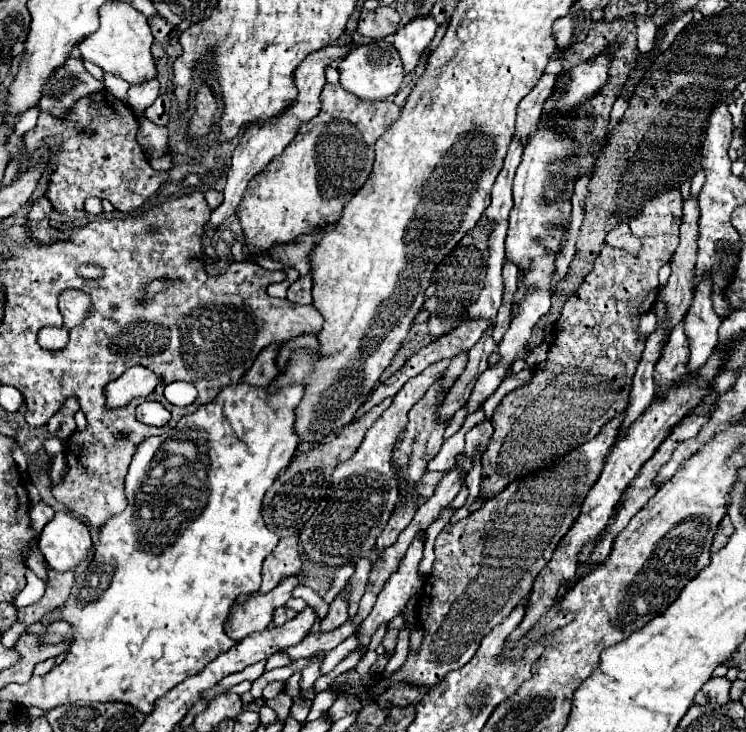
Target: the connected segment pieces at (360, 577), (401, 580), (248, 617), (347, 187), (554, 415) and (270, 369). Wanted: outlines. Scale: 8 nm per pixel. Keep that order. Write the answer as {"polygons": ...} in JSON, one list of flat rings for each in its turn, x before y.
{"polygons":[[[367,558,358,560,356,562,353,576,349,579,344,589,339,593,348,600,348,613,350,617,355,616,358,612,359,602,365,592,371,569,371,562]],[[422,532,420,536,416,536,416,540,412,542,412,546,408,548,404,560,400,562,398,572,394,572,384,590,380,592,370,616,364,620,364,624,360,624,358,628,358,638,364,644,362,648,368,646,370,636,376,632,376,628,382,622,390,622,394,616,398,616,402,612,402,608,406,606,406,602,418,594,418,590,422,588,422,580,418,576,418,564,422,560]],[[294,574,284,578,274,590,270,590,268,594,250,594,248,600,244,602,236,602,234,608,230,610,228,622,224,624,224,632,228,632,228,636,232,636,234,640,244,640,244,636,250,636,252,632,264,630,268,628,268,624,272,622,272,614,278,606,284,606,290,596,292,590,296,586,300,586,304,580,302,574]],[[326,84,322,92,320,114,312,118,308,124,302,124,292,144,288,144,288,148,284,148,284,152,276,156,276,160,272,160,272,164,268,164,266,170,252,178,242,202,236,208,236,216,244,230,244,240,250,248,250,254,264,256,276,244,298,242,304,234,310,234,312,228,334,224,340,218,344,204,362,188,362,184,372,172,376,140,386,132,386,128,394,124,398,116,400,108,390,100,364,102,352,96,350,92,342,90,342,86]],[[678,188,660,192,648,200,636,218,630,220,632,234,642,240,642,250,634,256,622,250,604,248,594,260,592,272,584,278,582,286,564,302,562,314,554,328,554,340,548,350,548,358,534,366,532,380,512,390,502,398,492,416,494,434,488,450,482,456,482,494,492,498,502,492,512,480,532,474,538,468,558,460,566,452,576,450,580,444,592,440,600,428,614,416,622,414,628,406,632,390,632,378,644,350,644,336,638,332,642,316,640,308,652,310,658,298,658,270,672,260,678,248,678,228,682,220,682,194]],[[268,346,252,364,252,368,246,372,244,376,244,384,252,386,252,388,264,388,268,386,276,374,278,374,278,368,276,368,276,352,278,352,278,346]]]}

